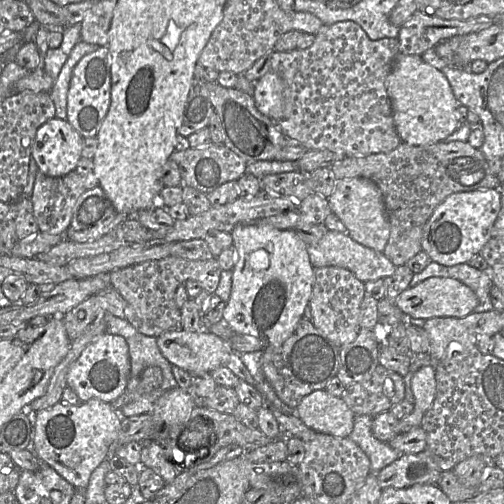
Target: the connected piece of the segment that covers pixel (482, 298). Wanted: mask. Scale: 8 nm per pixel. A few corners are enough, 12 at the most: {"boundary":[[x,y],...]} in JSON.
{"boundary":[[434,261],[414,273],[408,288],[431,277],[453,278],[477,296],[474,312],[493,309],[490,267],[468,263],[443,266]]}

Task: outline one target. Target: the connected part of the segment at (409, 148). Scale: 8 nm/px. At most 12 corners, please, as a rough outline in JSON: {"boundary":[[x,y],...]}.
{"boundary":[[401,142],[346,156],[336,180],[377,185],[396,267],[422,250],[434,209],[499,189],[480,149]]}

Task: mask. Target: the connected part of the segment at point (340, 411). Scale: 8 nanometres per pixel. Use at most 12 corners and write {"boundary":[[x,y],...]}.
{"boundary":[[325,389],[297,412],[308,428],[349,437],[356,417]]}

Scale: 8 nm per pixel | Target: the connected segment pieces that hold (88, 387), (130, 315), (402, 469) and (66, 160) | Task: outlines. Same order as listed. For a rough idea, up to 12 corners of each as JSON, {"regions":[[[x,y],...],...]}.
{"regions":[[[102,333],[82,351],[67,386],[82,402],[112,403],[131,376],[123,336]],[[169,256],[114,270],[125,319],[157,338],[182,328],[177,287],[213,294],[216,257]],[[426,451],[403,454],[378,474],[382,490],[438,485],[441,468]],[[55,117],[37,130],[31,155],[46,176],[64,177],[83,141]]]}

